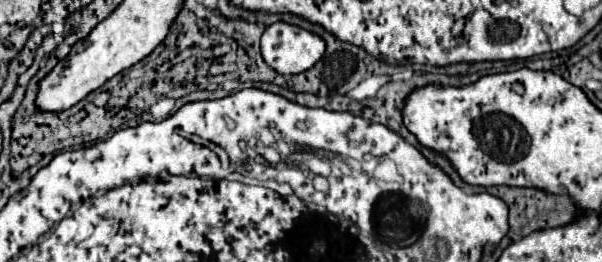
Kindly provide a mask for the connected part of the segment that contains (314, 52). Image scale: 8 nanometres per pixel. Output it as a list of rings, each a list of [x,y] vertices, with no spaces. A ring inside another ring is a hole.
[[[276,22],[262,34],[262,56],[278,74],[306,72],[324,56],[324,40],[300,26]]]

